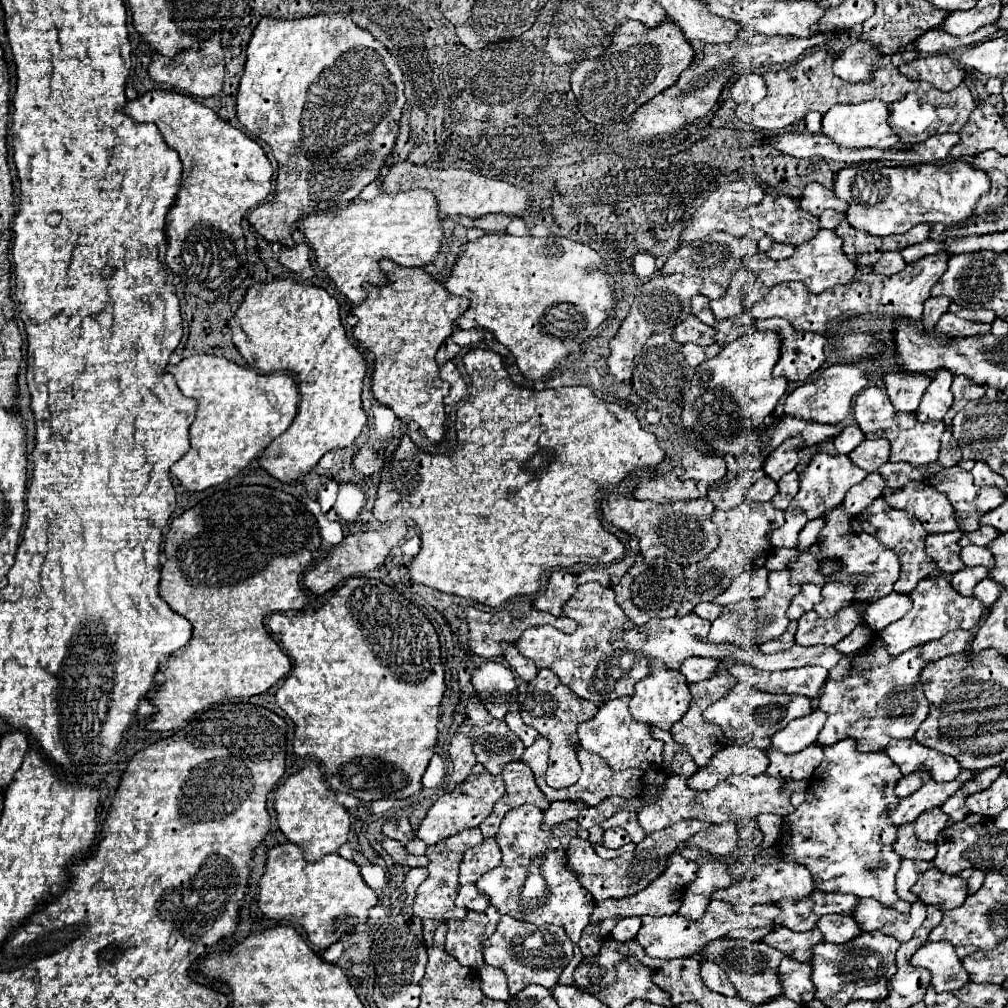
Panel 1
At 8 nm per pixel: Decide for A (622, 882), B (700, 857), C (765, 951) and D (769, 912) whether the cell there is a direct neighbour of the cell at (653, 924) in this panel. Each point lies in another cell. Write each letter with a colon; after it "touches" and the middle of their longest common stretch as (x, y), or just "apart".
A: apart
B: touches (698, 918)
C: touches (709, 943)
D: touches (763, 917)

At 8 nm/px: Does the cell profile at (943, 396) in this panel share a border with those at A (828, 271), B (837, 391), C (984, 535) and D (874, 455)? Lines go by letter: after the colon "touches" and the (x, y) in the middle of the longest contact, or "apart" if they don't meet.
A: apart
B: apart
C: apart
D: apart

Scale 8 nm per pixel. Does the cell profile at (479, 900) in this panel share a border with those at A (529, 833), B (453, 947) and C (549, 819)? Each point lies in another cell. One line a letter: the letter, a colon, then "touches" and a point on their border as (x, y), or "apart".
A: touches (483, 893)
B: touches (478, 910)
C: apart

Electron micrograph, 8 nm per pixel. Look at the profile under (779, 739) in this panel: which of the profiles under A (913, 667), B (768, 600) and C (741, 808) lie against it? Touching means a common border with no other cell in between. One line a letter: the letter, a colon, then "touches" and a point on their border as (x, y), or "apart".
A: touches (824, 722)
B: apart
C: apart

